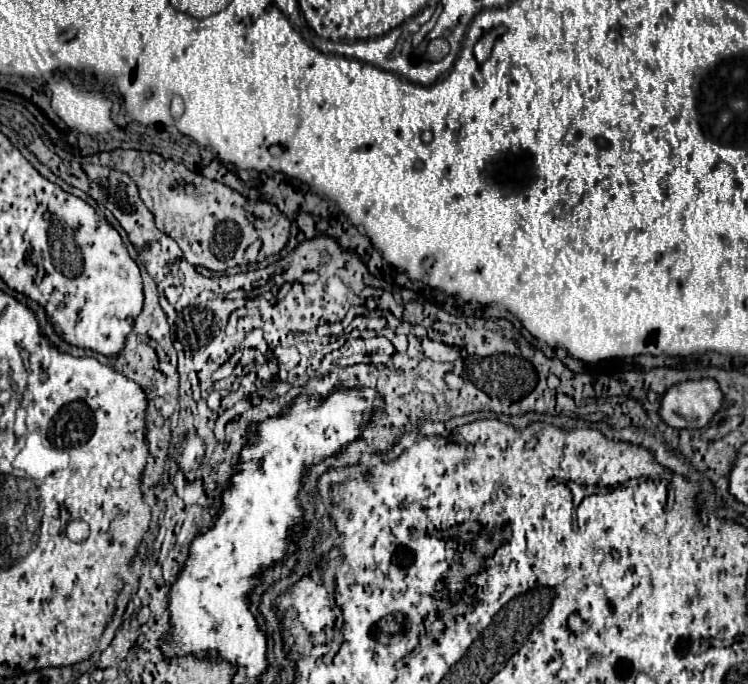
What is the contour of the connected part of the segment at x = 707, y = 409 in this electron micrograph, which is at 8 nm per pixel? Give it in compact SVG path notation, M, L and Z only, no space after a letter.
M713 378L679 382L661 396L659 416L671 428L705 428L721 400L723 394Z

